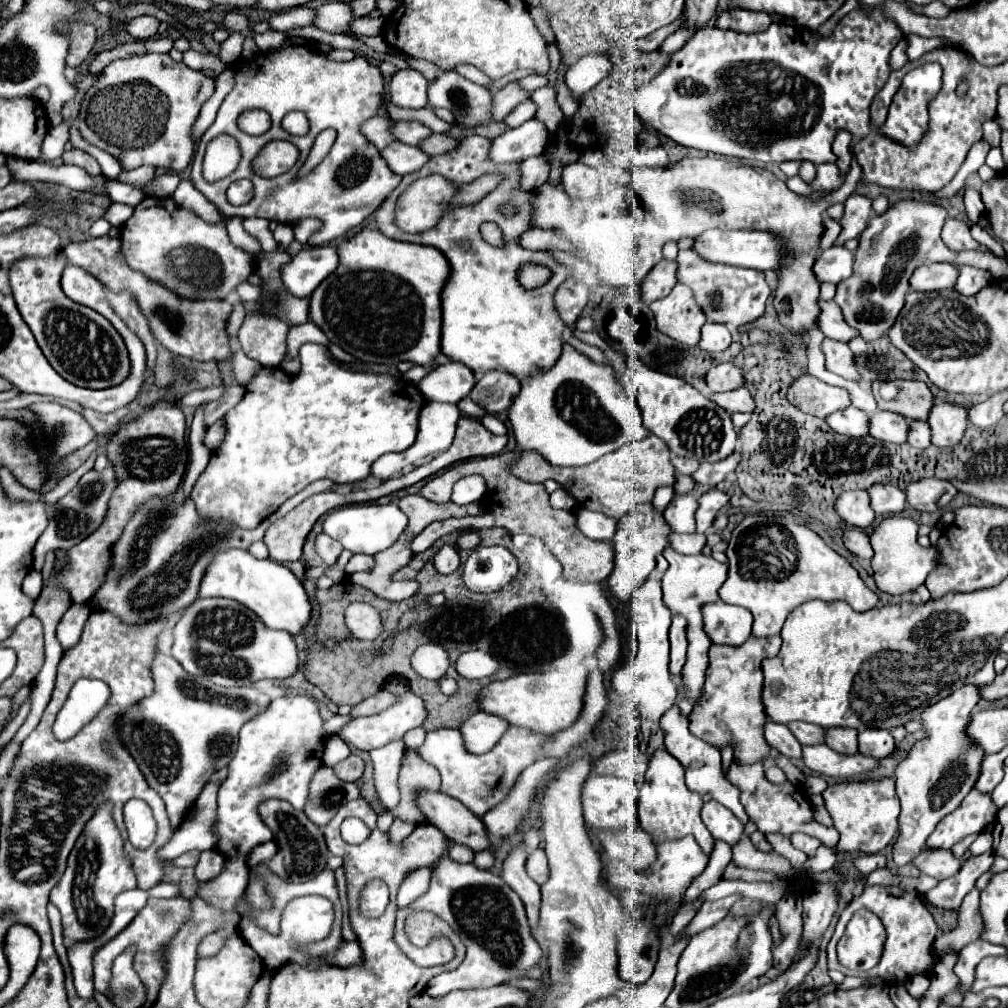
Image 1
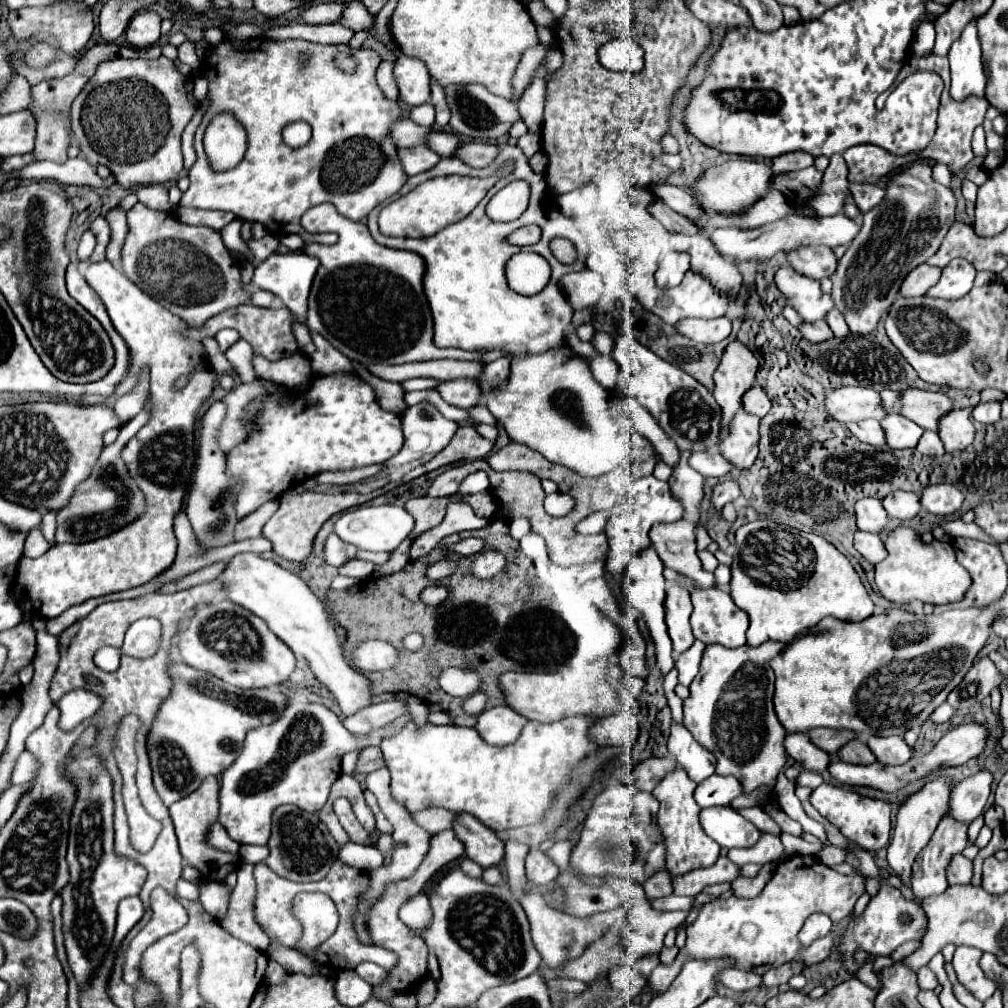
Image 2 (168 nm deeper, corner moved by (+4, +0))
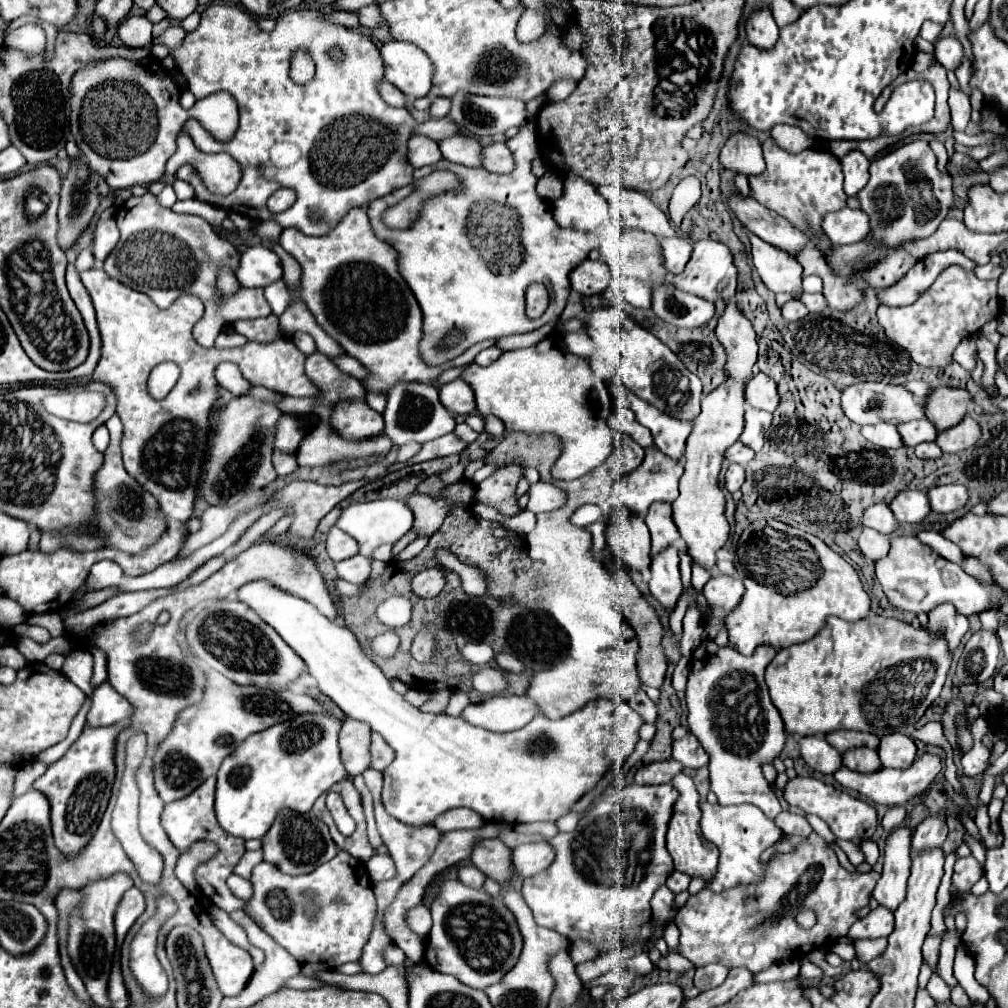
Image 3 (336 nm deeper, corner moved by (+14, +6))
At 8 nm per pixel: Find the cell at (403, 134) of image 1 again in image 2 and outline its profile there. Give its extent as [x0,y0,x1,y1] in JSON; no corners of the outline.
[425,130,459,156]

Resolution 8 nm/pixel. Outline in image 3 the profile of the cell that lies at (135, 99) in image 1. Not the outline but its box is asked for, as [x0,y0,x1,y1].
[71,58,189,190]

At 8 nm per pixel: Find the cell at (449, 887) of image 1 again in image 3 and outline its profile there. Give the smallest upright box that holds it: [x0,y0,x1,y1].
[425,880,523,990]

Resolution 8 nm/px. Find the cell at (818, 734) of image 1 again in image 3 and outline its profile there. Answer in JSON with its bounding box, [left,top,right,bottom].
[825,730,879,752]

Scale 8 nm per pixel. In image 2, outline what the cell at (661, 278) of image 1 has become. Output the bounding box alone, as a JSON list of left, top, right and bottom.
[655,252,689,288]

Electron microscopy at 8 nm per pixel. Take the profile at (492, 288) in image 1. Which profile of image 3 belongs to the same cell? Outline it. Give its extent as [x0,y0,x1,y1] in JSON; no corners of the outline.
[367,120,591,366]

